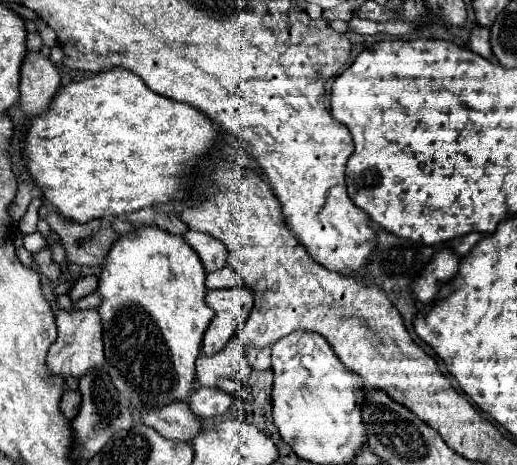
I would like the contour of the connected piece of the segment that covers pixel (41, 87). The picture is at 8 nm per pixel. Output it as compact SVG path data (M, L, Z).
M27 50L21 64L21 98L19 106L29 118L47 110L47 104L53 100L59 90L59 72L53 62L41 52Z

